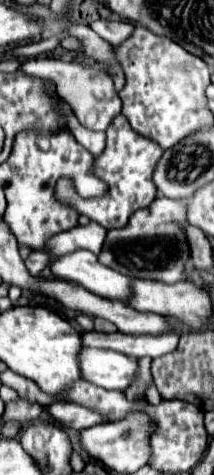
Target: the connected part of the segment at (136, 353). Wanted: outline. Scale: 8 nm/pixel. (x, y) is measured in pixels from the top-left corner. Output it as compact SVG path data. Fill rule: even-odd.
M121 331L115 333L83 333L83 345L85 347L101 347L101 349L113 349L123 355L141 359L141 357L161 357L165 353L175 351L177 347L177 333L167 335L125 335Z

